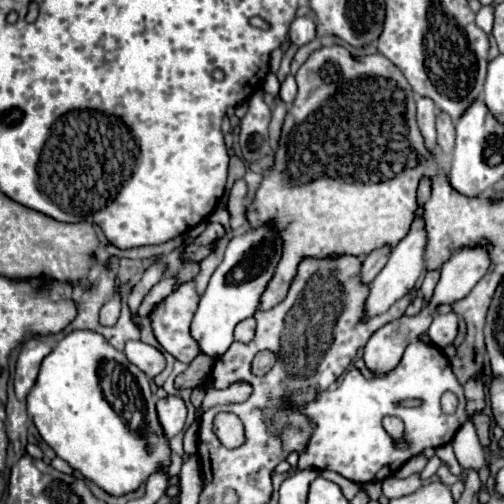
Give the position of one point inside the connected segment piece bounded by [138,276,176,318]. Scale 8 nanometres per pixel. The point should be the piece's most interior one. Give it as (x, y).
(166, 285)

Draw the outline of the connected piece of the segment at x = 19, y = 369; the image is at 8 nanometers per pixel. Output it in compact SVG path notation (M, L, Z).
M32 342L30 346L20 350L16 360L16 376L14 376L14 388L18 400L24 400L30 388L34 386L40 370L40 362L44 356L48 356L48 352L52 352L52 348L46 342Z

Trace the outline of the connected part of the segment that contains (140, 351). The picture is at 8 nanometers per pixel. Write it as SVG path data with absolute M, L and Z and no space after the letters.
M128 342L124 346L124 354L126 358L136 364L148 378L154 378L156 374L160 374L166 366L166 360L162 356L162 352L158 352L154 346L148 346L144 342Z

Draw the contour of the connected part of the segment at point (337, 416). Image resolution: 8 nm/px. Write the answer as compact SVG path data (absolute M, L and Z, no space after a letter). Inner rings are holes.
M420 340L408 344L402 360L388 374L364 378L360 370L353 368L343 375L342 383L336 386L336 390L322 390L310 402L292 404L292 400L280 400L280 410L296 410L314 426L306 448L298 452L300 470L334 470L356 484L382 482L384 478L396 474L404 462L408 462L412 456L418 456L422 450L448 444L456 430L468 420L464 388L456 380L448 358L432 344L424 344ZM446 390L452 390L458 396L458 410L454 414L444 414L440 408L440 396ZM408 398L420 398L422 406L400 406L400 402ZM384 416L404 418L406 442L410 448L394 448L392 438L382 428Z

